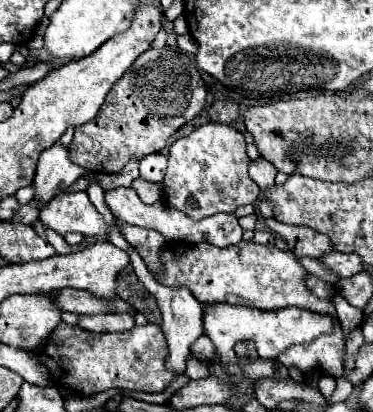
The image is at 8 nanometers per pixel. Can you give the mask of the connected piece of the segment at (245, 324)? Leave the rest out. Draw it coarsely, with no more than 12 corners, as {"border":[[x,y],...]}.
{"border":[[208,303],[204,335],[241,394],[251,384],[234,345],[276,359],[332,329],[328,315]]}

